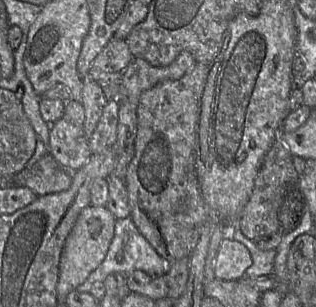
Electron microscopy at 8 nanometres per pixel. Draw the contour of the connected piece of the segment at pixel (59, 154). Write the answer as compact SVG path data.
M65 117L50 125L49 147L50 154L57 160L57 162L72 173L83 168L92 155L89 139L84 132L83 126L71 123Z

